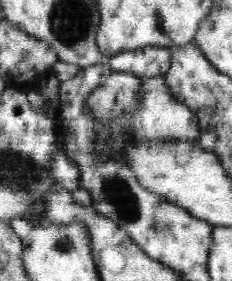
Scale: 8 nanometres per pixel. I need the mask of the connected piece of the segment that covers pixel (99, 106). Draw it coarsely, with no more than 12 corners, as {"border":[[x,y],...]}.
{"border":[[113,72],[87,107],[108,122],[134,107],[142,77]]}

